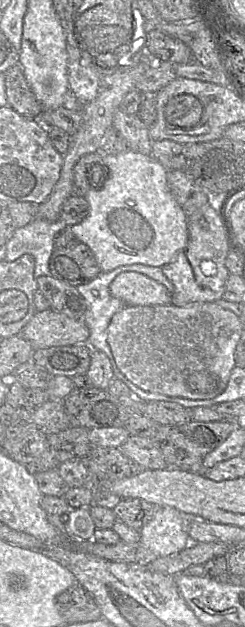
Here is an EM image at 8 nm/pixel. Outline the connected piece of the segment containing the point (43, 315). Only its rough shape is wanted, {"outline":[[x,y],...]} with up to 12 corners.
{"outline":[[48,309],[19,334],[34,349],[86,344],[84,320]]}

